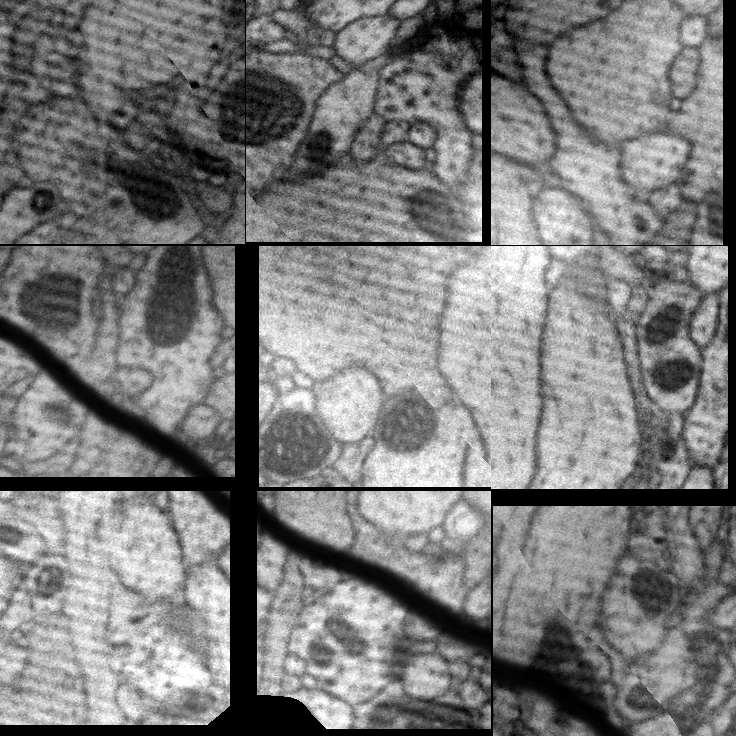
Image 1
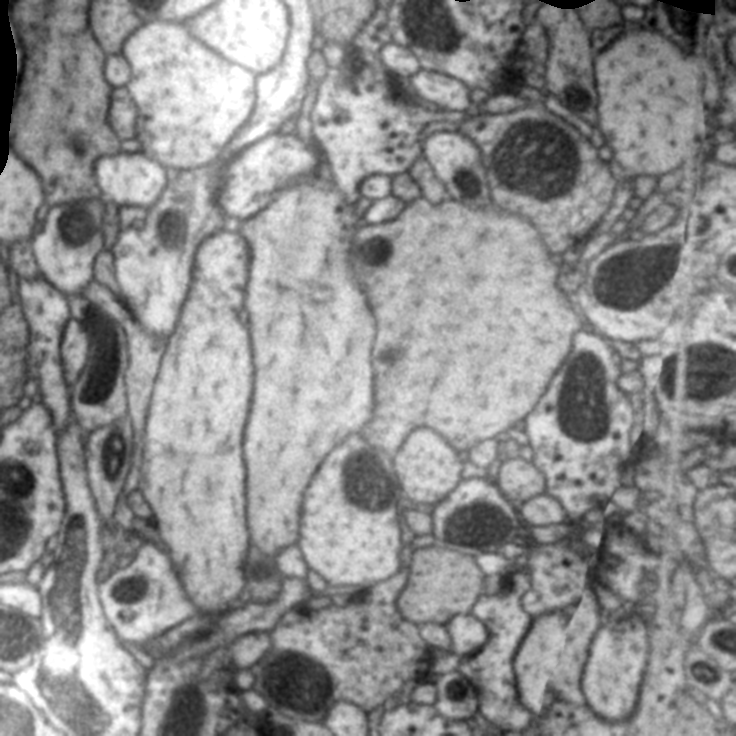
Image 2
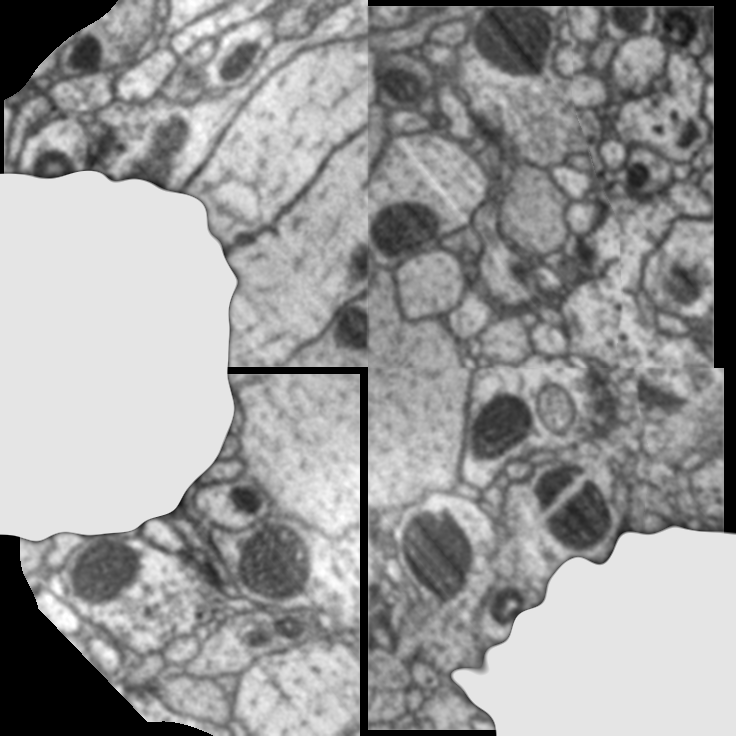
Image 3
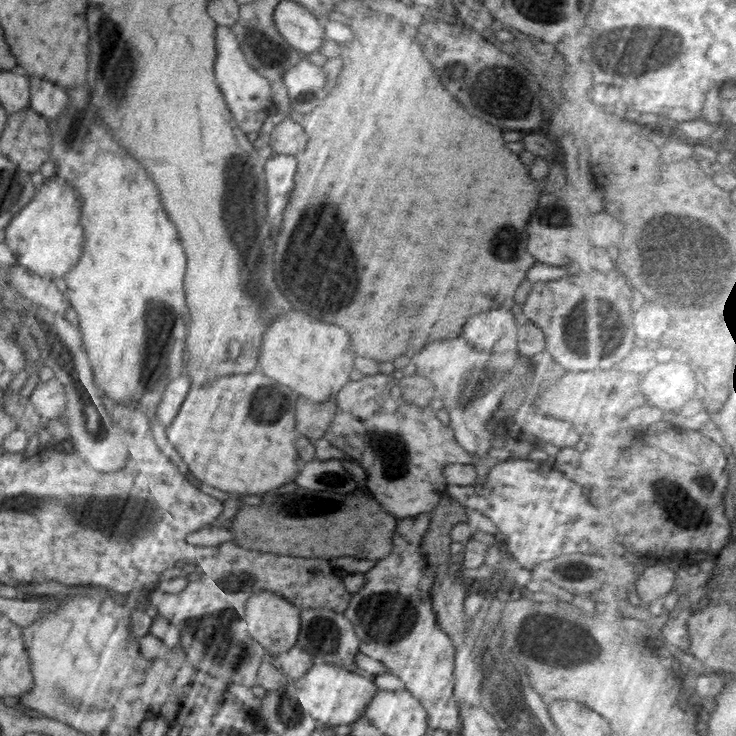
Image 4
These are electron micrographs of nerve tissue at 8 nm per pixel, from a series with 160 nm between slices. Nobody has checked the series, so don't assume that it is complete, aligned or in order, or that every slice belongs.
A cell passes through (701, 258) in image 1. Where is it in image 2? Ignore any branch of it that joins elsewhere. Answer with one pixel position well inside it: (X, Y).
(64, 249)

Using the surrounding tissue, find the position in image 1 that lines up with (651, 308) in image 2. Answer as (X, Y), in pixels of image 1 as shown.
(128, 217)

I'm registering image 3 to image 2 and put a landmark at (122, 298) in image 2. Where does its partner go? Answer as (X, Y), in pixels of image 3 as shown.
(144, 148)

